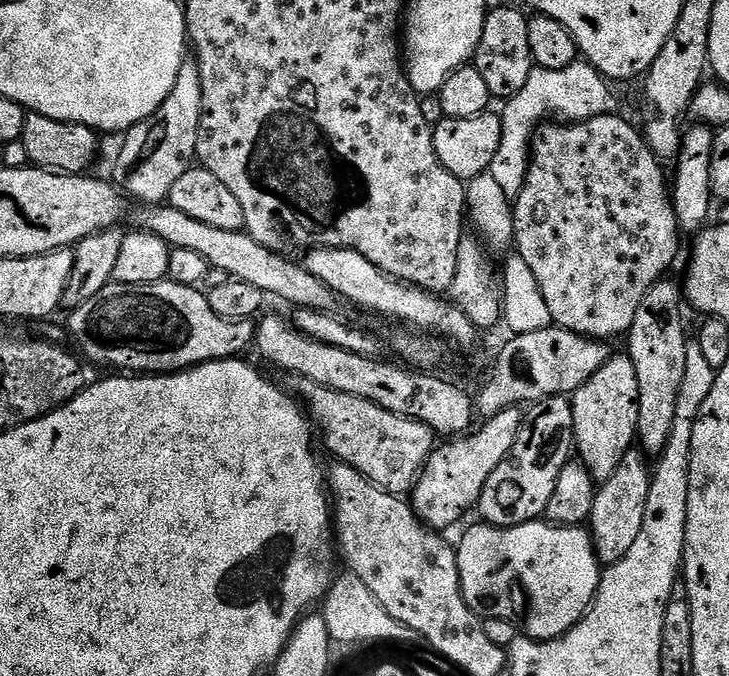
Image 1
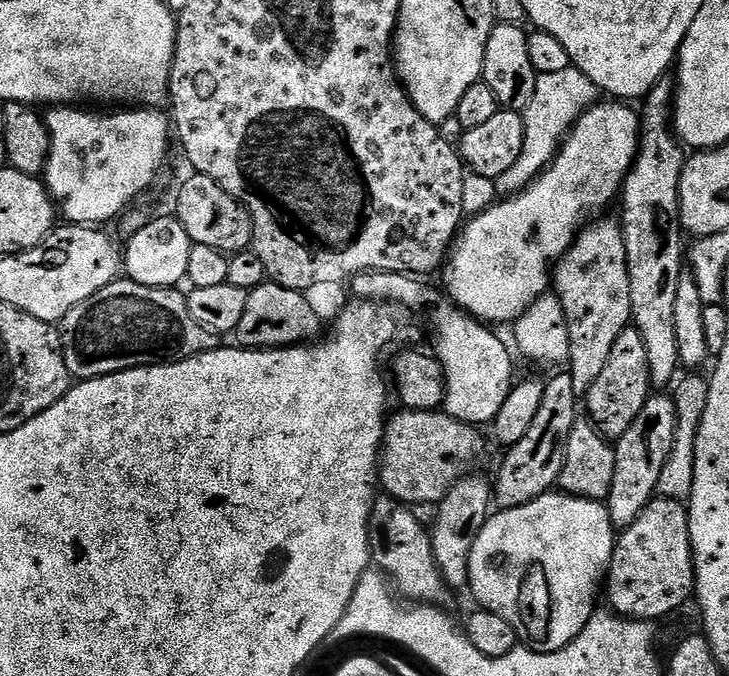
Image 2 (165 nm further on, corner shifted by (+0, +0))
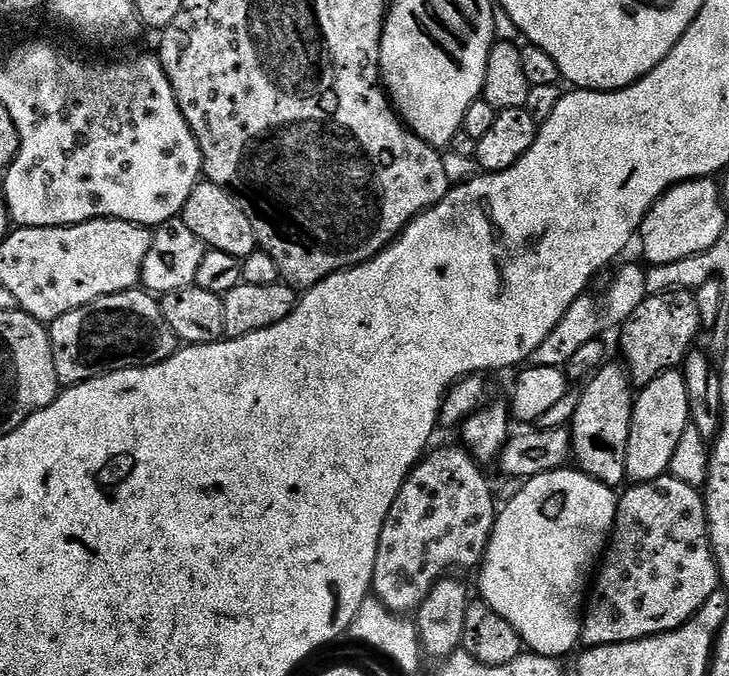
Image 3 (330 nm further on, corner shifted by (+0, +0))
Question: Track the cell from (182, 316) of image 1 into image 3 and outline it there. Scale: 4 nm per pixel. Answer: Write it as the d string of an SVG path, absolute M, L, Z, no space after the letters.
M139 287L103 296L70 314L62 314L62 318L51 321L48 333L54 350L54 366L58 366L58 378L64 386L81 384L108 372L165 364L178 350L176 335L170 330L170 322L166 322L166 314L162 314L160 300Z

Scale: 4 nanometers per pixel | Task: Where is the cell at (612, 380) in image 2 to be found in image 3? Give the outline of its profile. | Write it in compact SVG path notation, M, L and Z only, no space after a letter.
M682 289L648 295L642 306L638 306L638 310L634 310L634 314L620 325L618 335L628 378L637 389L642 389L654 382L658 374L679 369L688 353L693 351L695 344L692 343L702 335L695 295Z

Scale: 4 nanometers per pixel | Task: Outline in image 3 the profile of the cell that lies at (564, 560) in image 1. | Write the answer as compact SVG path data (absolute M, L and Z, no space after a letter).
M572 466L531 476L519 488L520 493L505 508L503 505L499 509L496 525L492 527L484 563L478 569L479 599L518 630L521 645L529 653L564 658L576 643L581 643L582 601L589 595L598 561L612 535L618 496L613 489Z

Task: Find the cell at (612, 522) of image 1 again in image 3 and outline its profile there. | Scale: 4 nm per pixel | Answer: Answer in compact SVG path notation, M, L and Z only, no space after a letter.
M669 370L658 374L654 382L639 389L635 393L632 406L632 421L630 422L630 442L626 446L626 474L632 484L641 484L656 480L665 475L670 466L670 458L674 458L674 449L678 447L678 441L682 434L690 426L690 394L686 394L686 378L683 371Z

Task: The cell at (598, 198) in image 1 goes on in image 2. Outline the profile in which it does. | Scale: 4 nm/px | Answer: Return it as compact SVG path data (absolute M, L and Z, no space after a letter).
M597 218L581 228L566 255L554 265L550 277L554 295L562 302L566 326L570 330L570 354L566 370L572 375L574 394L587 397L598 374L610 362L618 334L632 324L630 274L626 262L626 242L619 219Z

